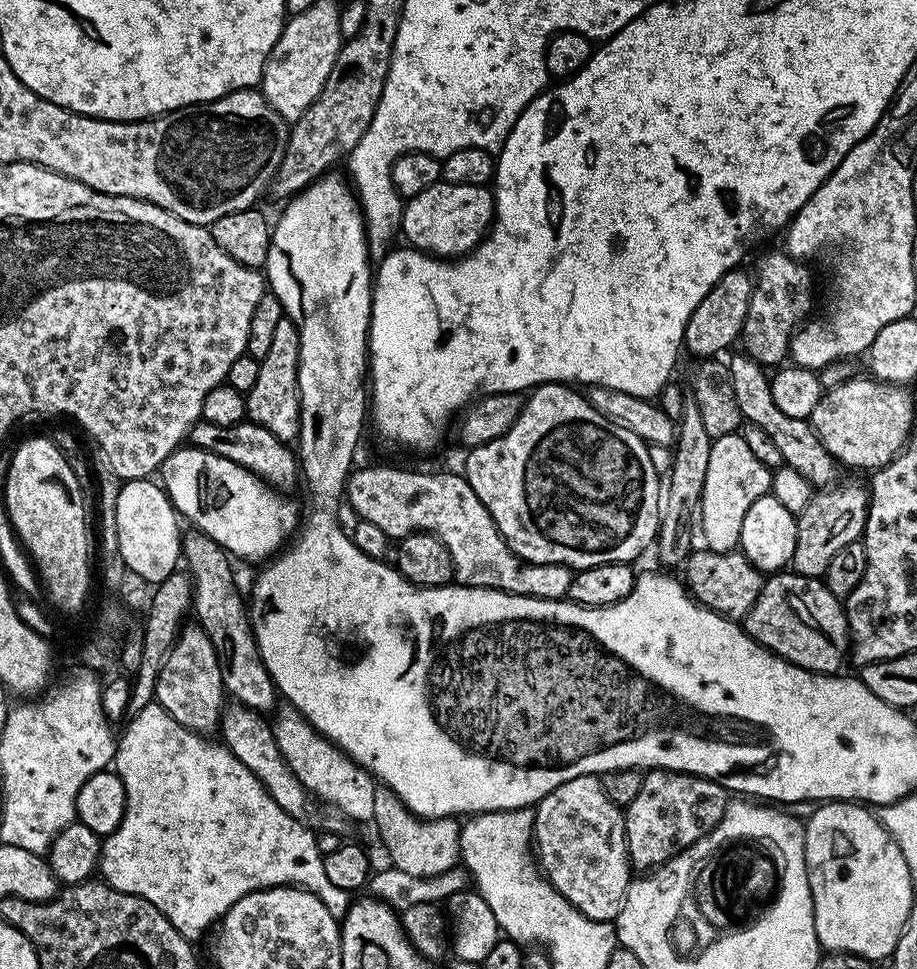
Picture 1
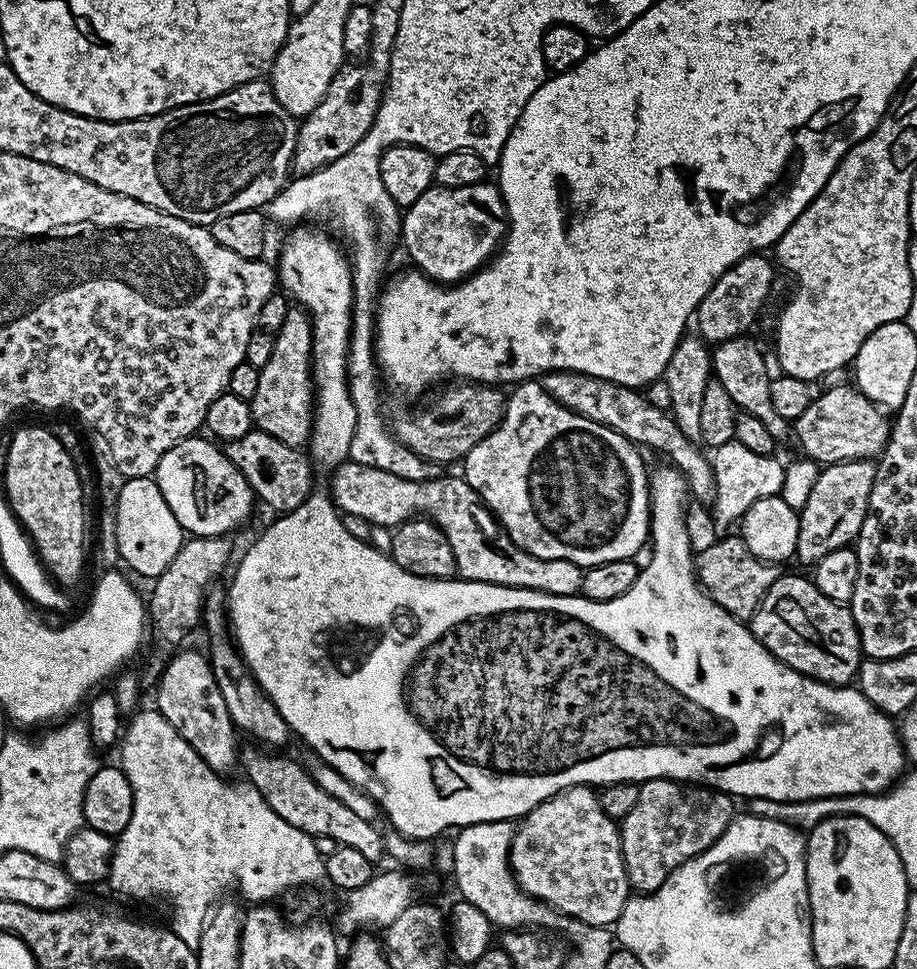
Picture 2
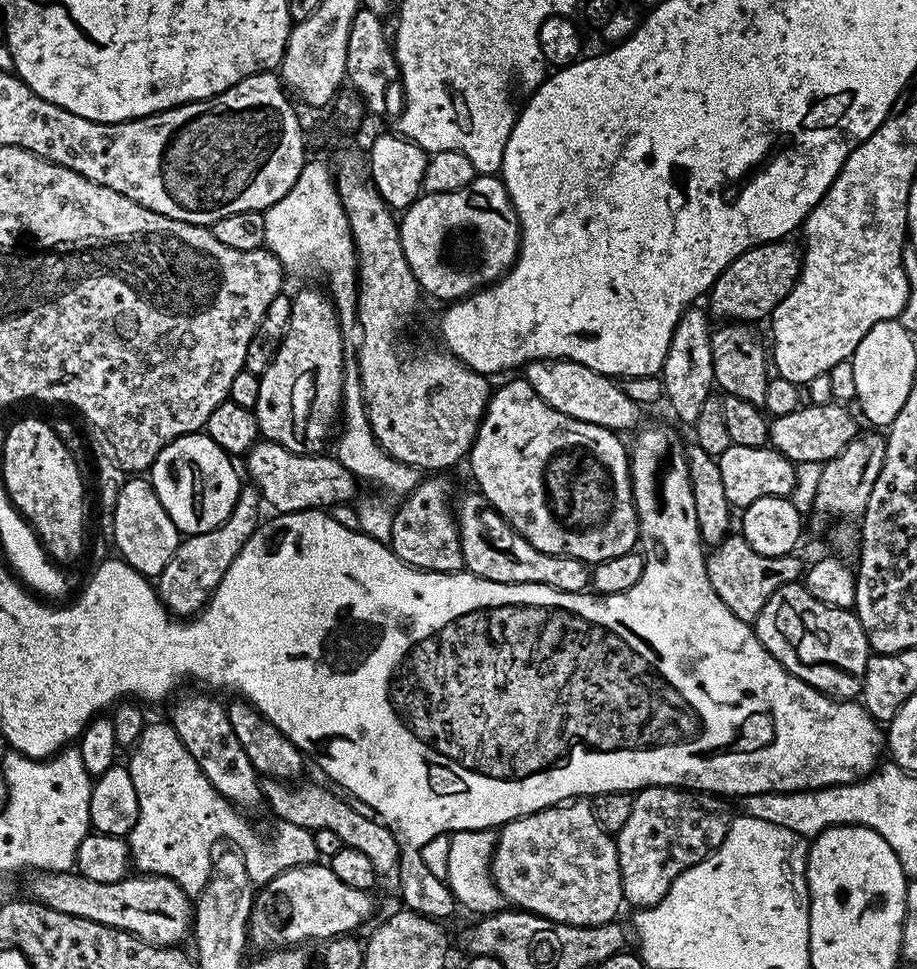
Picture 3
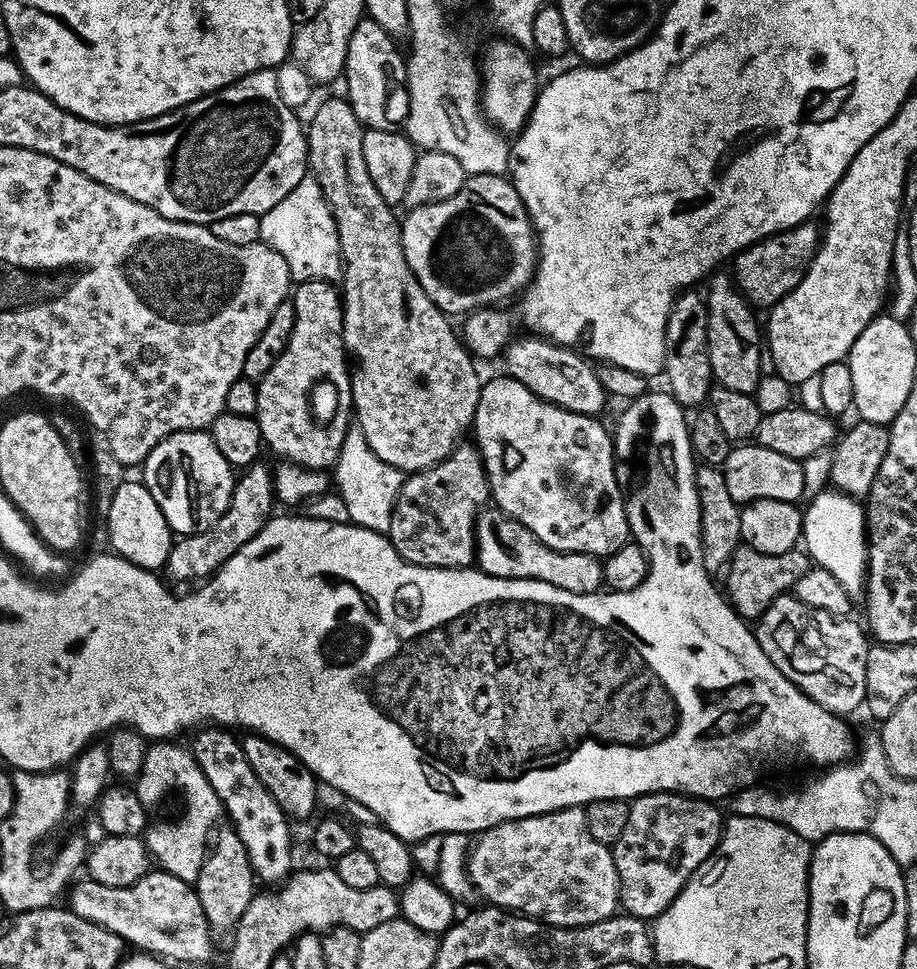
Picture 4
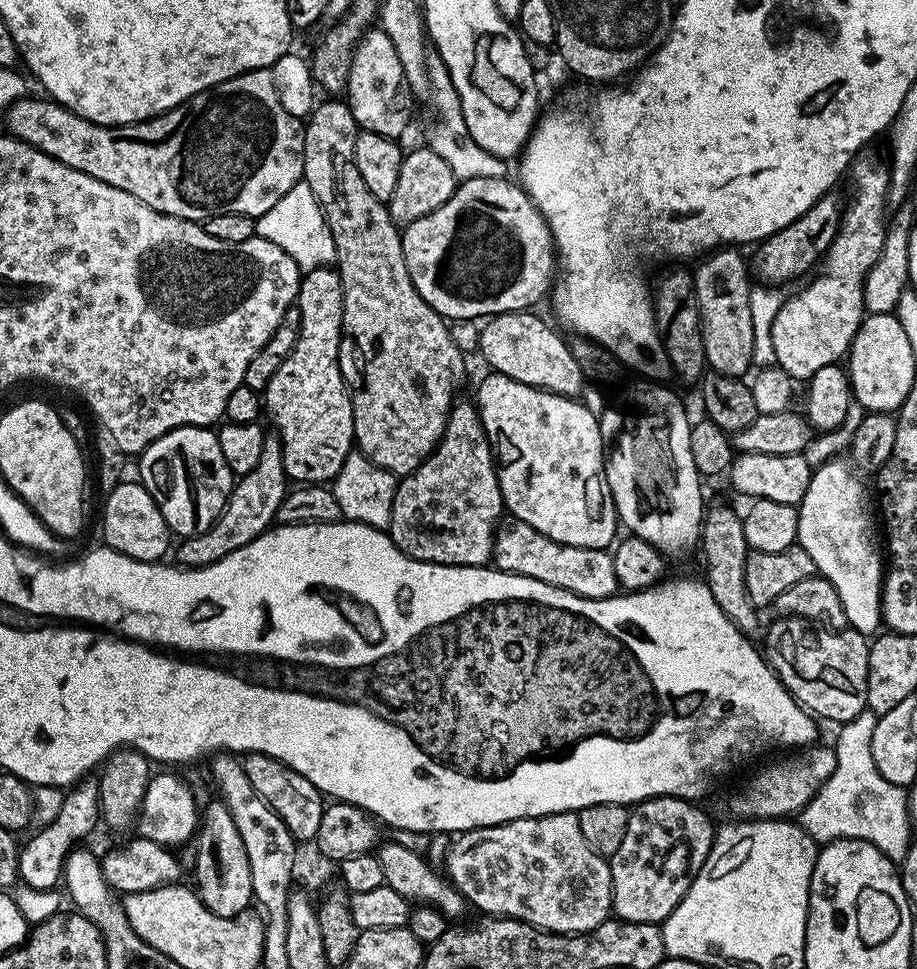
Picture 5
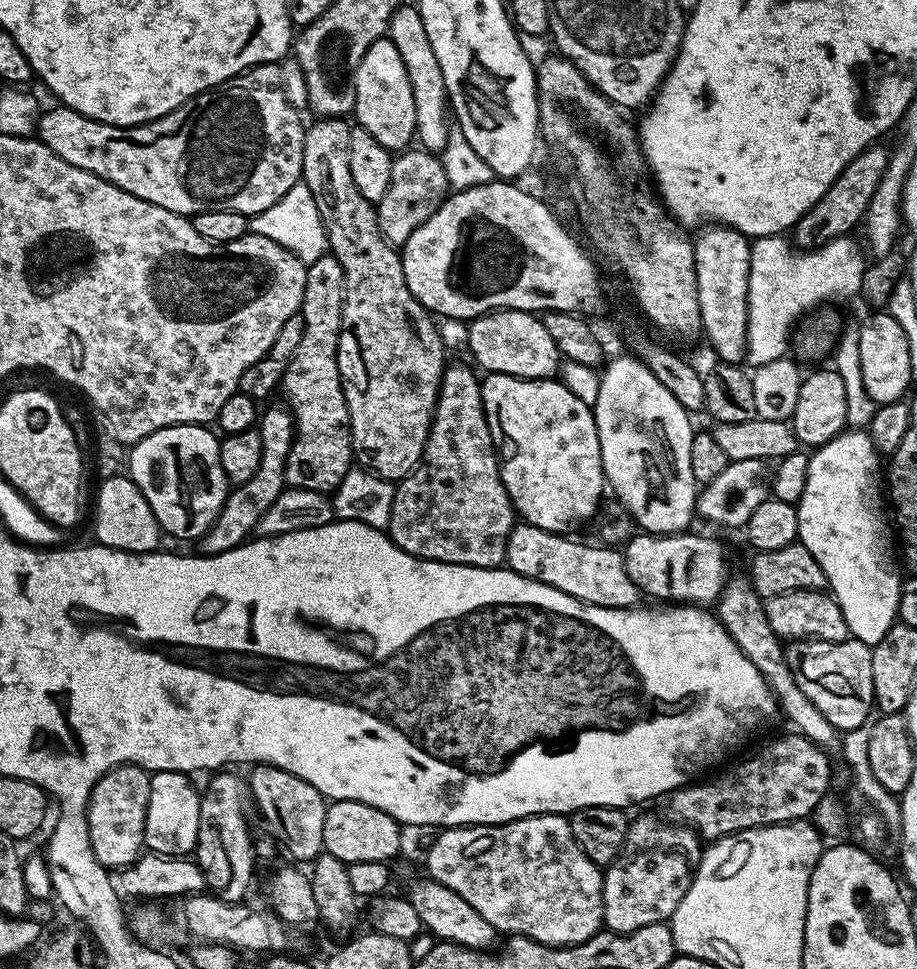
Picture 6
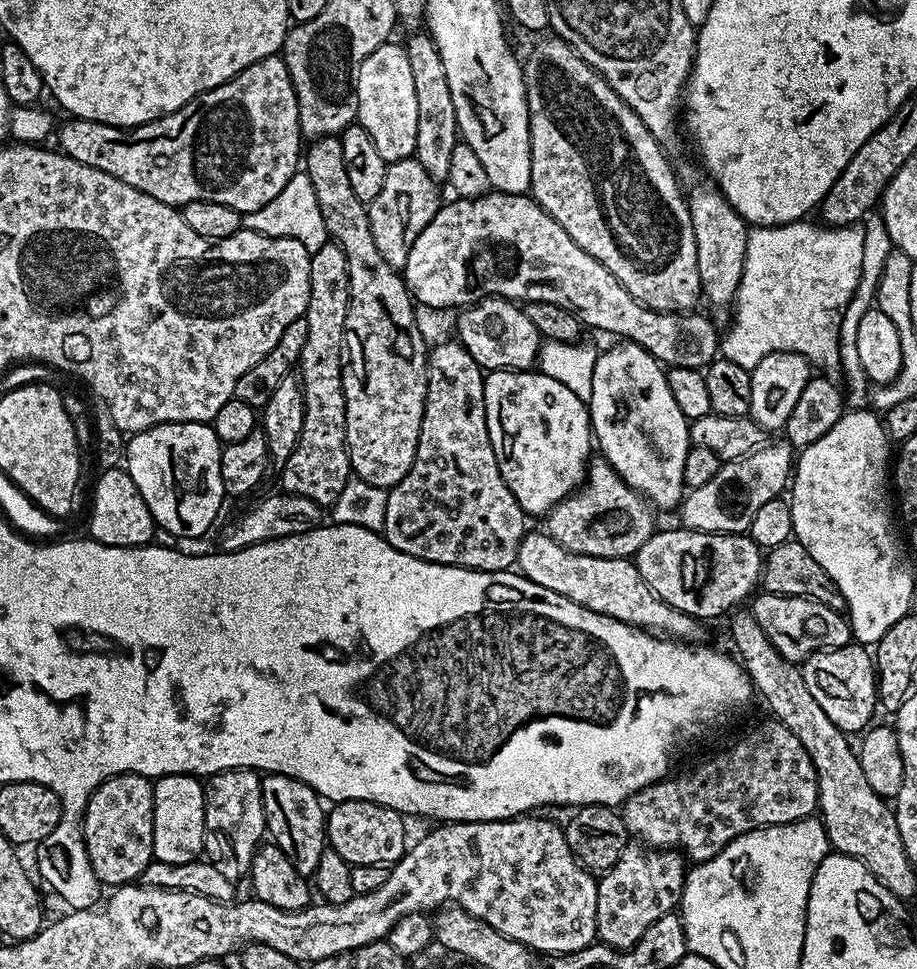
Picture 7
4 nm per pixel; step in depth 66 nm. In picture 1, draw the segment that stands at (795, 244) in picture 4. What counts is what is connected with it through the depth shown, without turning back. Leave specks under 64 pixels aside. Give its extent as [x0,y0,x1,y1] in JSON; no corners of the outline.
[682,266,754,358]

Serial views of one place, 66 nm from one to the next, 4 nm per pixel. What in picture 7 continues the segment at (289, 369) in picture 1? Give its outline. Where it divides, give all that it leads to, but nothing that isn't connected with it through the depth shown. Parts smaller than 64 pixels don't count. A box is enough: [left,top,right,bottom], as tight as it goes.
[279,242,350,506]

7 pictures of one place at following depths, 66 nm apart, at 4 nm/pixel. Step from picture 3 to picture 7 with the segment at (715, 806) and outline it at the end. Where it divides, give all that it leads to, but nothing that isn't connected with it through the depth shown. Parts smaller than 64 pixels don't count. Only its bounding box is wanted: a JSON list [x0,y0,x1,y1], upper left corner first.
[596,842,686,950]

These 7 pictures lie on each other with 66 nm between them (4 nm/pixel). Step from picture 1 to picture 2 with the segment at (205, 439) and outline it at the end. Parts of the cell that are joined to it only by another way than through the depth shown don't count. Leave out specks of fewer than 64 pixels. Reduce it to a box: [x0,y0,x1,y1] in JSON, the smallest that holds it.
[222,430,314,514]

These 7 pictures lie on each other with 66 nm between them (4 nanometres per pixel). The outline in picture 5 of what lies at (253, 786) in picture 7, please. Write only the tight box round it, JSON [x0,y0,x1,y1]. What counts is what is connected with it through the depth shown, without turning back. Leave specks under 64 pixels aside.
[196,798,253,919]

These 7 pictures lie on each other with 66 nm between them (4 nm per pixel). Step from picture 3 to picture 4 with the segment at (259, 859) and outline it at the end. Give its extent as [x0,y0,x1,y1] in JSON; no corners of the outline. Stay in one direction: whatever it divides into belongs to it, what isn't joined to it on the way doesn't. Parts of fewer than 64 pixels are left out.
[134,742,222,885]

